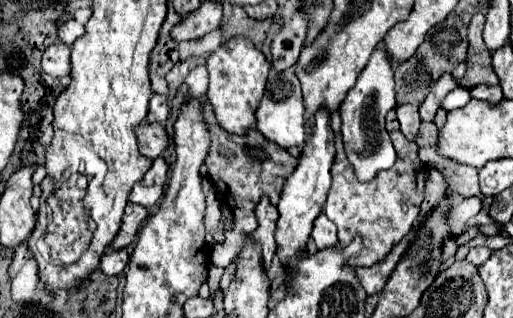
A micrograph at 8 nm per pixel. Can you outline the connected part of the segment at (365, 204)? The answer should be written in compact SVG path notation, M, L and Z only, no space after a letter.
M401 130L391 132L393 146L397 150L397 162L393 168L379 172L375 180L371 182L359 182L355 180L353 168L345 158L343 152L343 140L341 134L335 134L335 164L331 166L333 184L323 208L323 214L337 226L339 246L345 248L349 242L359 236L363 240L363 250L359 256L353 256L355 266L373 266L375 262L383 260L393 244L397 244L413 226L419 206L423 202L423 190L425 190L425 178L427 170L423 162L417 158L417 144L411 144L405 140Z

